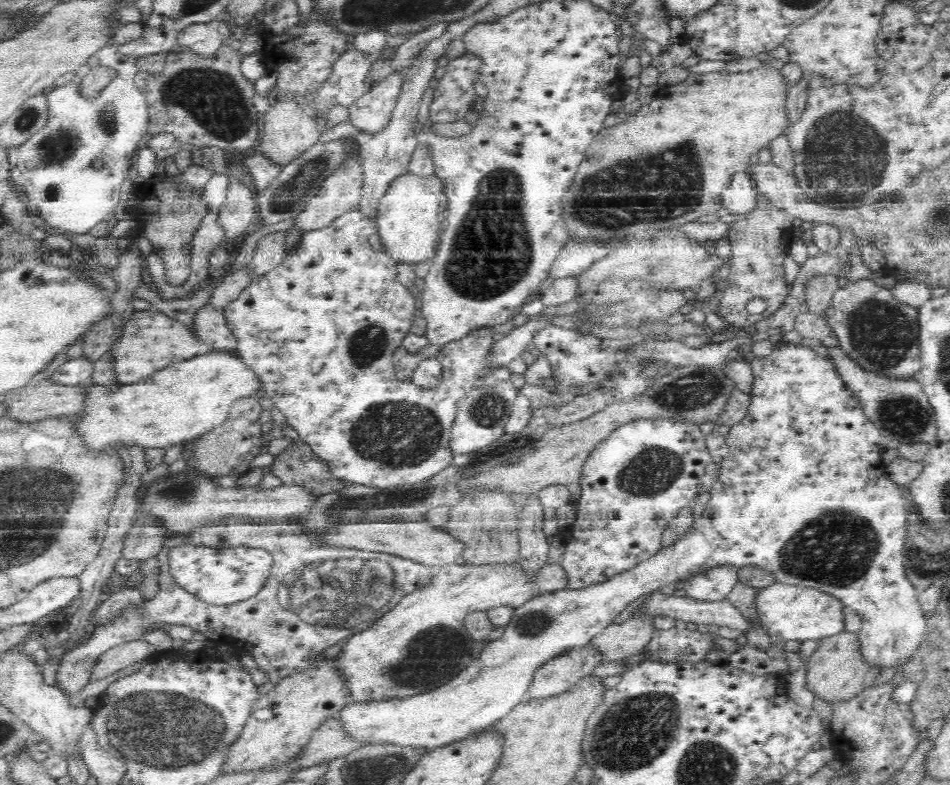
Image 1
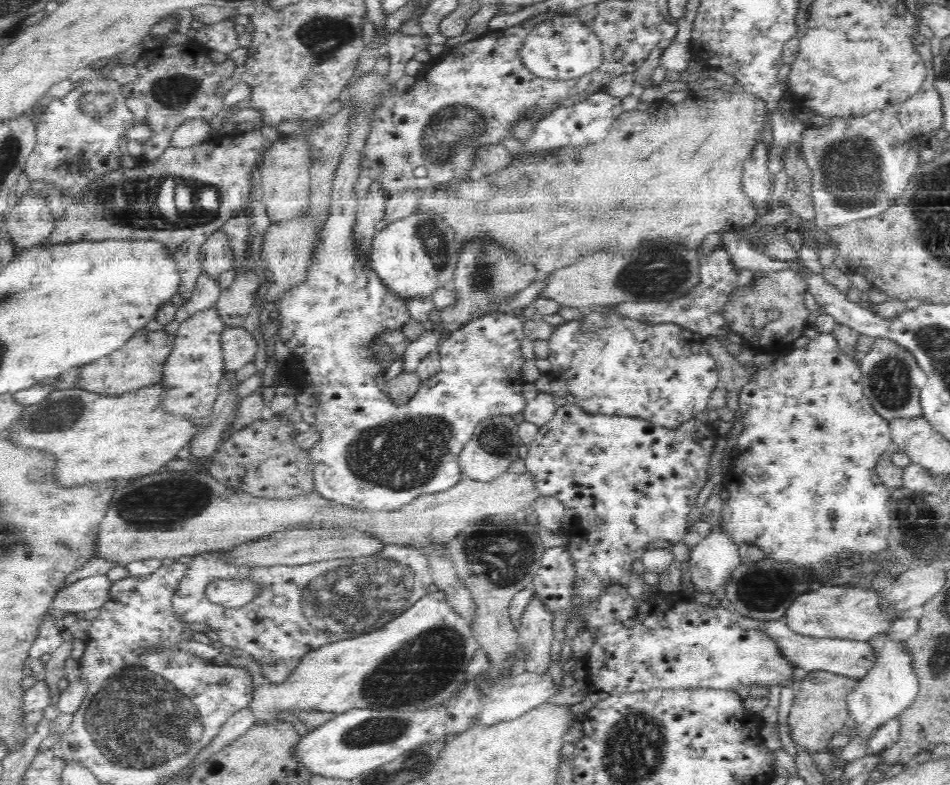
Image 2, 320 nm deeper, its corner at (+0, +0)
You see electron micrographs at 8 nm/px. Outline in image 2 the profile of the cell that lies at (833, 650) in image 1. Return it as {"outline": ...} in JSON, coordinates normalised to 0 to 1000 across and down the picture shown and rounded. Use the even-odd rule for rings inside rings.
{"outline":[[[857,854],[844,857],[837,875],[836,894],[829,911],[833,926],[833,940],[847,950],[851,957],[869,957],[869,948],[878,935],[885,932],[893,915],[897,916],[894,906],[893,887],[898,882],[903,864],[878,859],[872,854]]]}

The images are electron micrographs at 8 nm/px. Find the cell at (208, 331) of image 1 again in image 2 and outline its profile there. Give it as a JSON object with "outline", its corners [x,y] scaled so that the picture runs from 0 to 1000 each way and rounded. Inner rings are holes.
{"outline":[[[237,414],[231,432],[238,474],[248,473],[267,457],[271,438],[257,417]]]}

